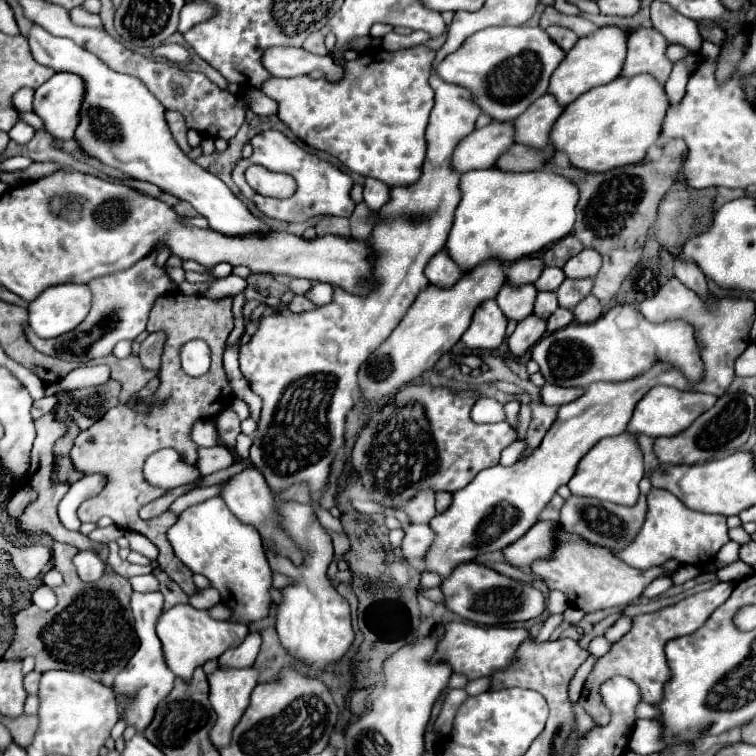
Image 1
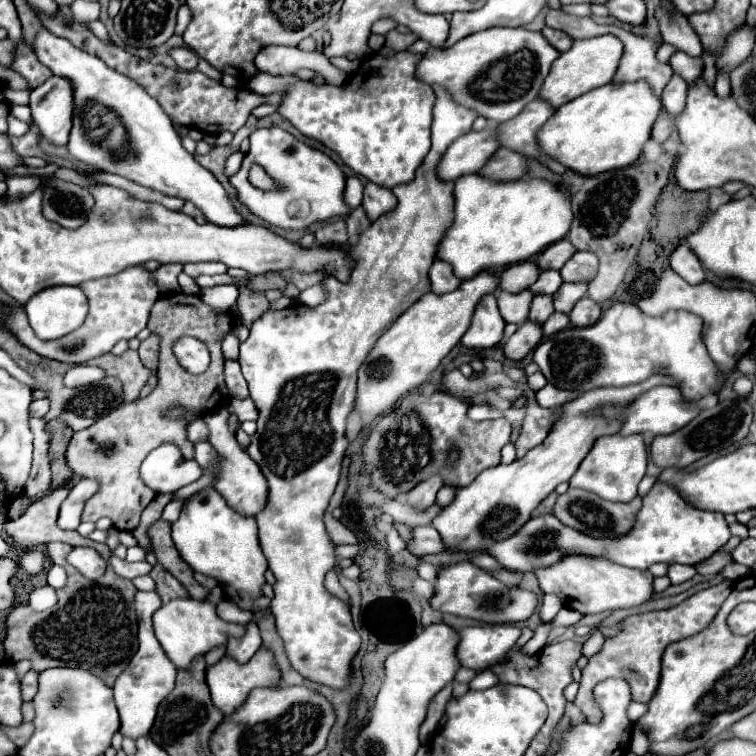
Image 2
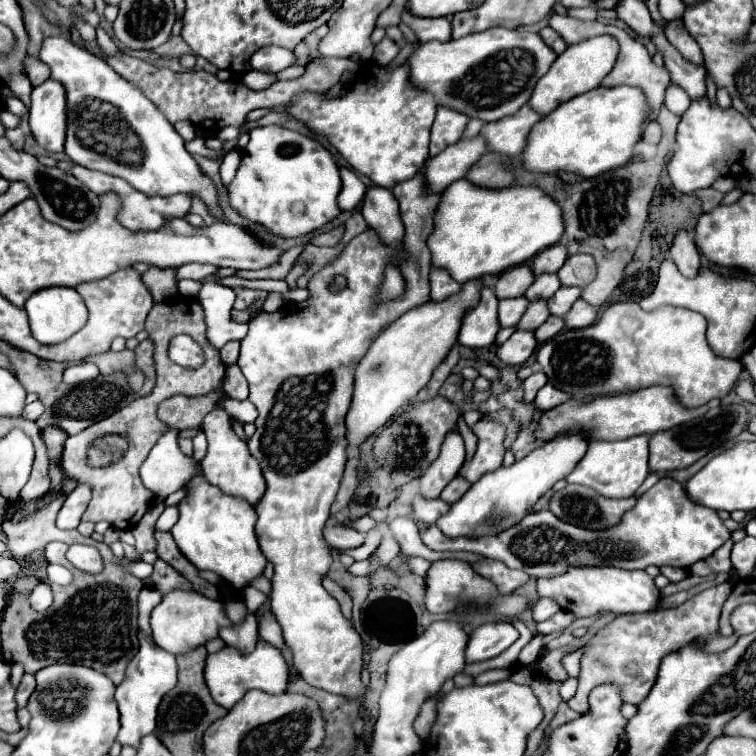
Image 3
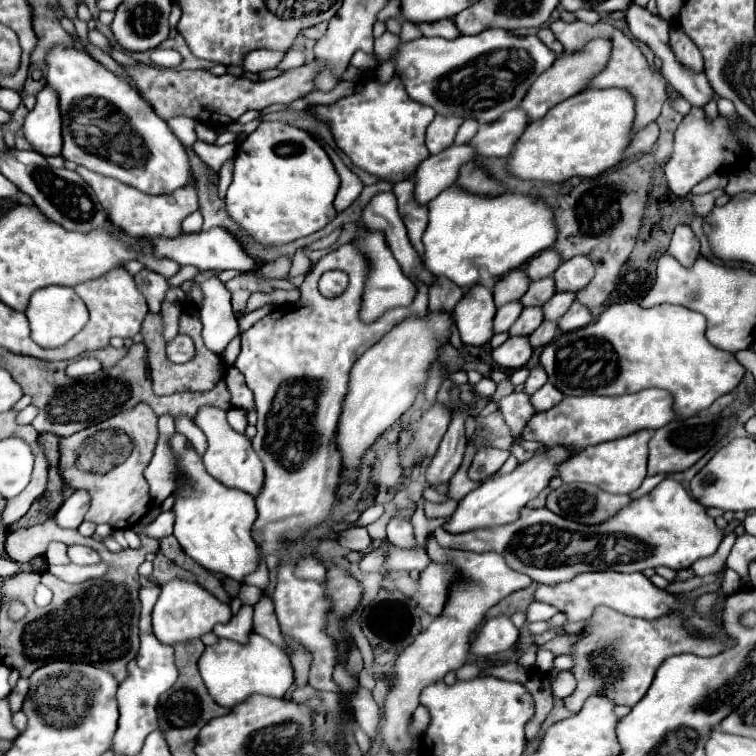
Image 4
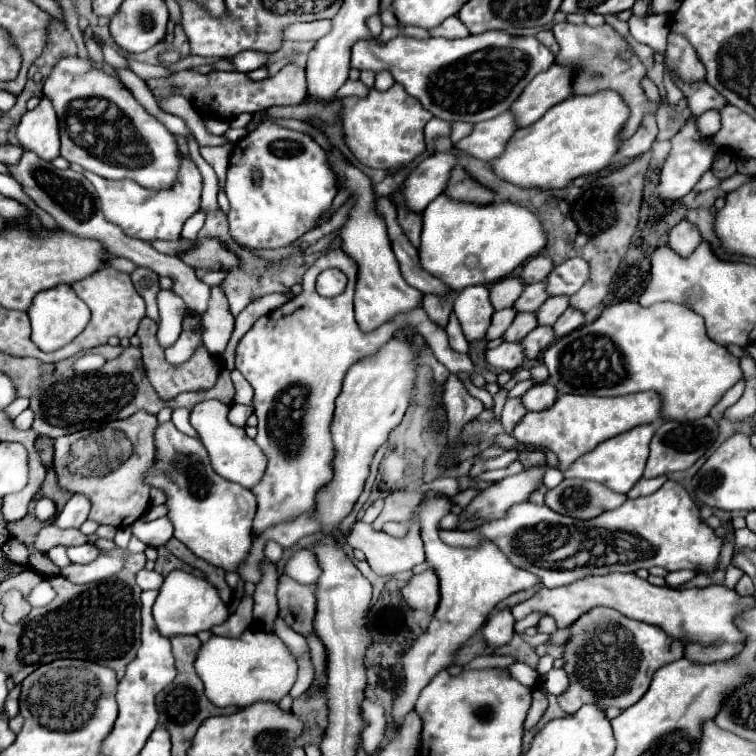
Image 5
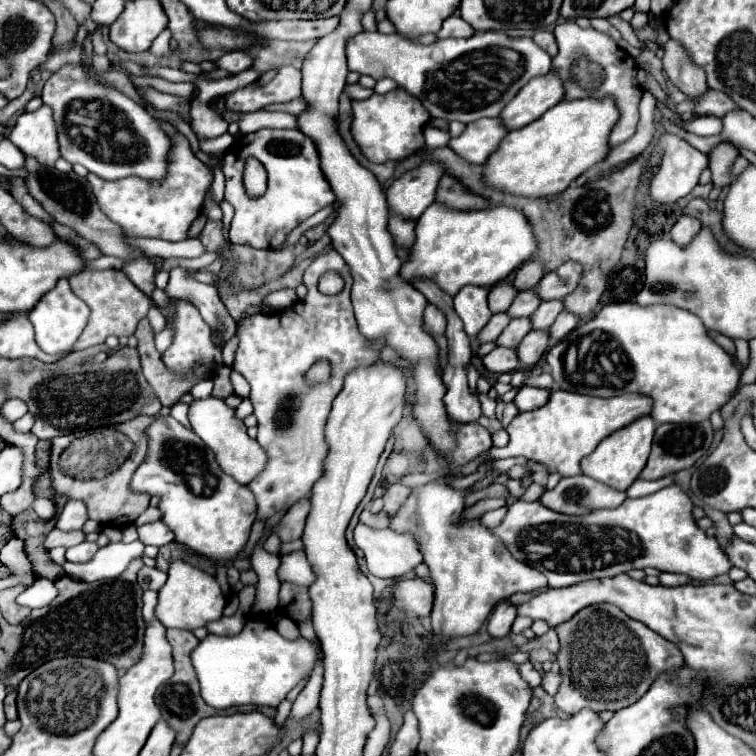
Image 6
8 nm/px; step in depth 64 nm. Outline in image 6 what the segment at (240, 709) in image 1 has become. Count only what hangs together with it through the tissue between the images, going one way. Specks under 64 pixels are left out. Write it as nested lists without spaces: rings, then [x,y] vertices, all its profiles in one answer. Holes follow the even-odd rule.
[[[256,616],[248,618],[244,624],[244,630],[236,636],[208,634],[198,644],[198,648],[192,652],[192,664],[194,664],[198,680],[200,680],[200,692],[206,700],[206,704],[210,704],[218,710],[224,710],[230,706],[244,706],[244,704],[276,708],[302,678],[310,676],[316,658],[318,658],[318,654],[316,654],[316,646],[312,642],[308,642],[304,638],[300,638],[296,642],[288,642],[276,630],[272,630],[272,626],[266,620],[256,618]]]

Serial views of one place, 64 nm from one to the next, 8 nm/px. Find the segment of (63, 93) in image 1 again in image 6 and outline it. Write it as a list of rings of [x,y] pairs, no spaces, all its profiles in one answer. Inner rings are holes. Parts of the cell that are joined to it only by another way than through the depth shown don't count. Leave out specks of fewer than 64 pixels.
[[[46,104],[40,106],[36,112],[20,114],[8,138],[26,156],[40,160],[40,164],[44,166],[54,166],[54,162],[60,158],[52,108],[48,108]]]

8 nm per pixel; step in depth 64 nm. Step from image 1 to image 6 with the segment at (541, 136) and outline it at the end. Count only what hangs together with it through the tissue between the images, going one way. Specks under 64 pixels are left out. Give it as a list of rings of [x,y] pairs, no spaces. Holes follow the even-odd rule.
[[[502,118],[476,120],[476,124],[466,126],[462,136],[450,140],[450,148],[460,152],[460,156],[472,164],[484,164],[506,134],[508,130],[502,124]]]

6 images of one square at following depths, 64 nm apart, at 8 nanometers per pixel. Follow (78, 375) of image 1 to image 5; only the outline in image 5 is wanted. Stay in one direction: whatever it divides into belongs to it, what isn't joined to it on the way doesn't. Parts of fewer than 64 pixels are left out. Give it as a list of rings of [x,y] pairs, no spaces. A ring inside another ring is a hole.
[[[84,354],[82,358],[78,358],[74,362],[74,370],[76,372],[82,372],[82,374],[88,374],[88,372],[94,372],[94,370],[100,370],[104,366],[104,358],[98,356],[98,354]]]

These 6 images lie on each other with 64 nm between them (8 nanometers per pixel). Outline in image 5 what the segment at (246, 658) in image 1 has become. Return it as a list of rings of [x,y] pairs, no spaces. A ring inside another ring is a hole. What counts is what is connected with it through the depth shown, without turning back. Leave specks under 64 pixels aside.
[[[243,596],[236,611],[222,626],[212,628],[212,634],[226,636],[226,638],[240,638],[246,628],[253,624],[253,597]]]

